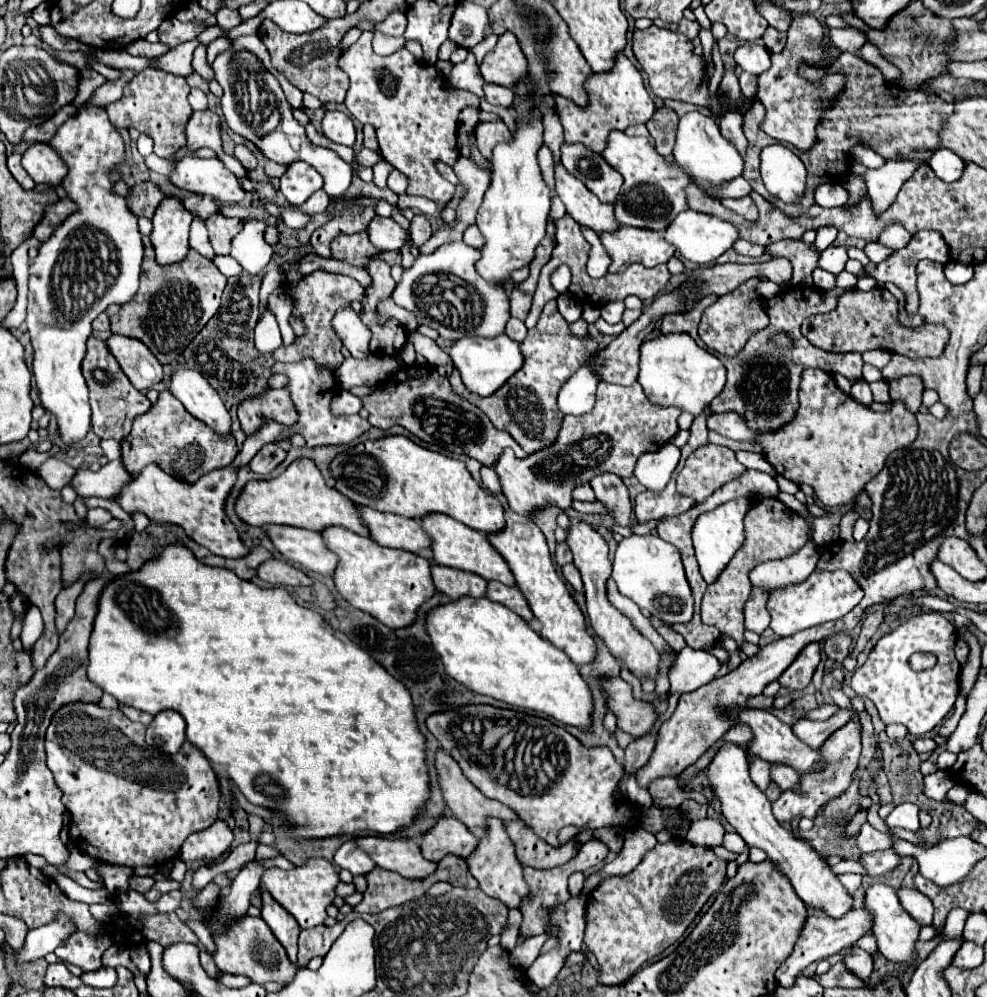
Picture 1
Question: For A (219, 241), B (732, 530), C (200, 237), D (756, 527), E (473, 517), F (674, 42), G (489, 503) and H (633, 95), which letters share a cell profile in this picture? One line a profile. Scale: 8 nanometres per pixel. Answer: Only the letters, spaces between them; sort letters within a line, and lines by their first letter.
A
B
C
D
E G
F
H

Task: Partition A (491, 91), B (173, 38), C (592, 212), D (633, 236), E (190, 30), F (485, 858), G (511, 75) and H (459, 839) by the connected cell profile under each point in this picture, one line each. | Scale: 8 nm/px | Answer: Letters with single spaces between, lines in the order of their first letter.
A
B E
C
D
F
G
H

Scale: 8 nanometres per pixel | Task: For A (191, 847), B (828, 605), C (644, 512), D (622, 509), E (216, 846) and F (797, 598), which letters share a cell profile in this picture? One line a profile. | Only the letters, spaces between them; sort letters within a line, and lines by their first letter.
A E
B F
C
D

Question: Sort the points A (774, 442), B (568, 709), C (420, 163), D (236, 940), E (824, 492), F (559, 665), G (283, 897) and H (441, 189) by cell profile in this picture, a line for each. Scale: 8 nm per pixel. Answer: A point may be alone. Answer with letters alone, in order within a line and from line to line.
A E
B F
C H
D
G

